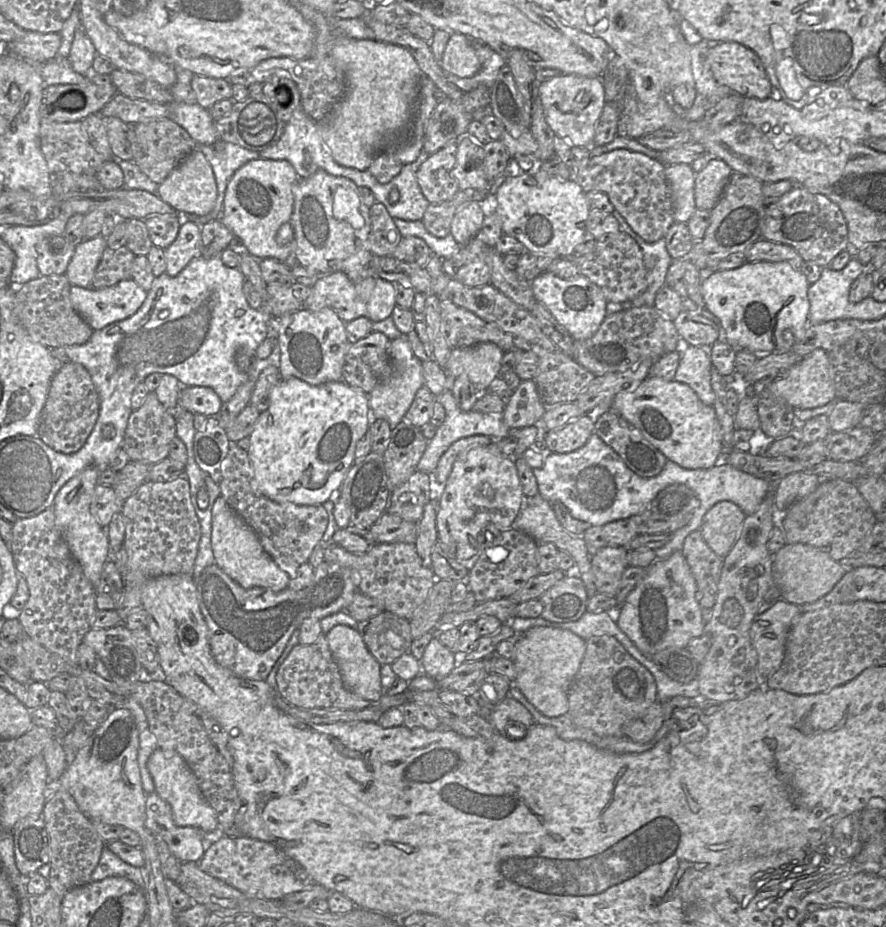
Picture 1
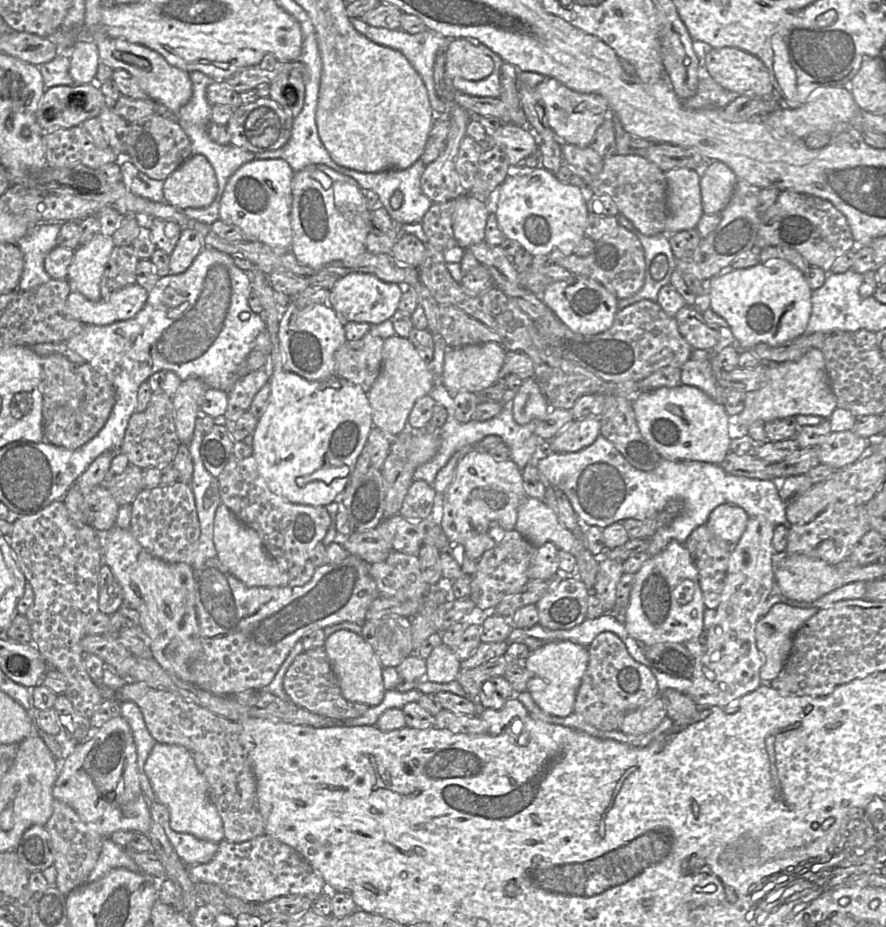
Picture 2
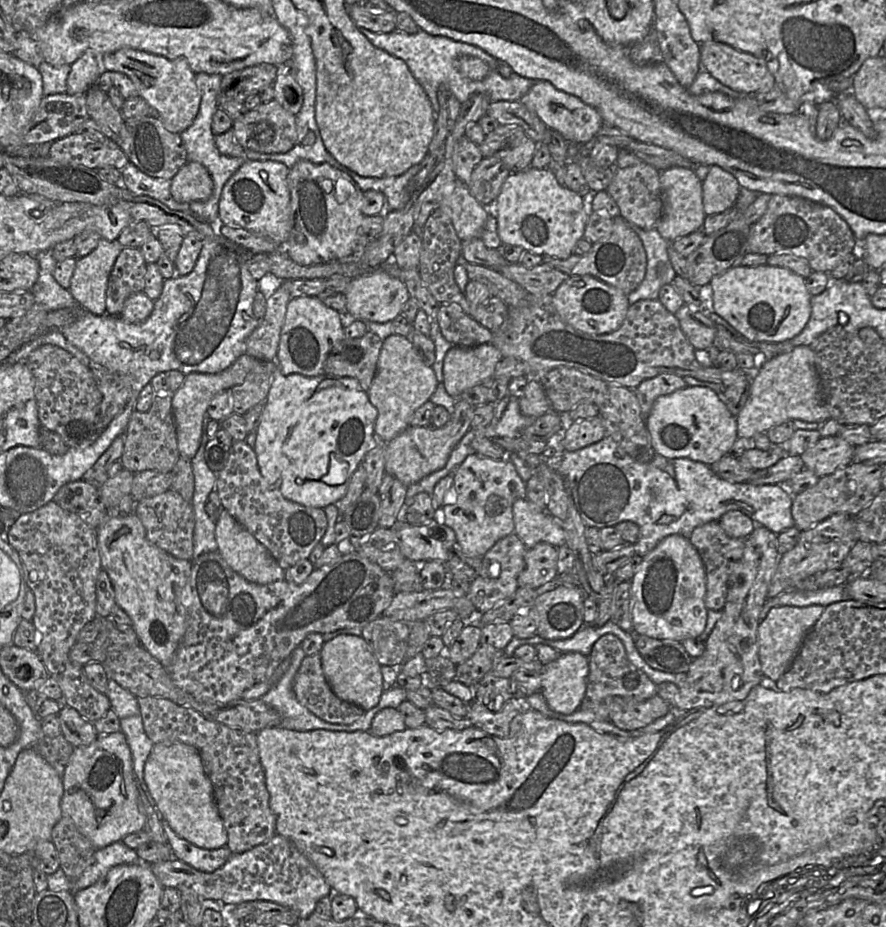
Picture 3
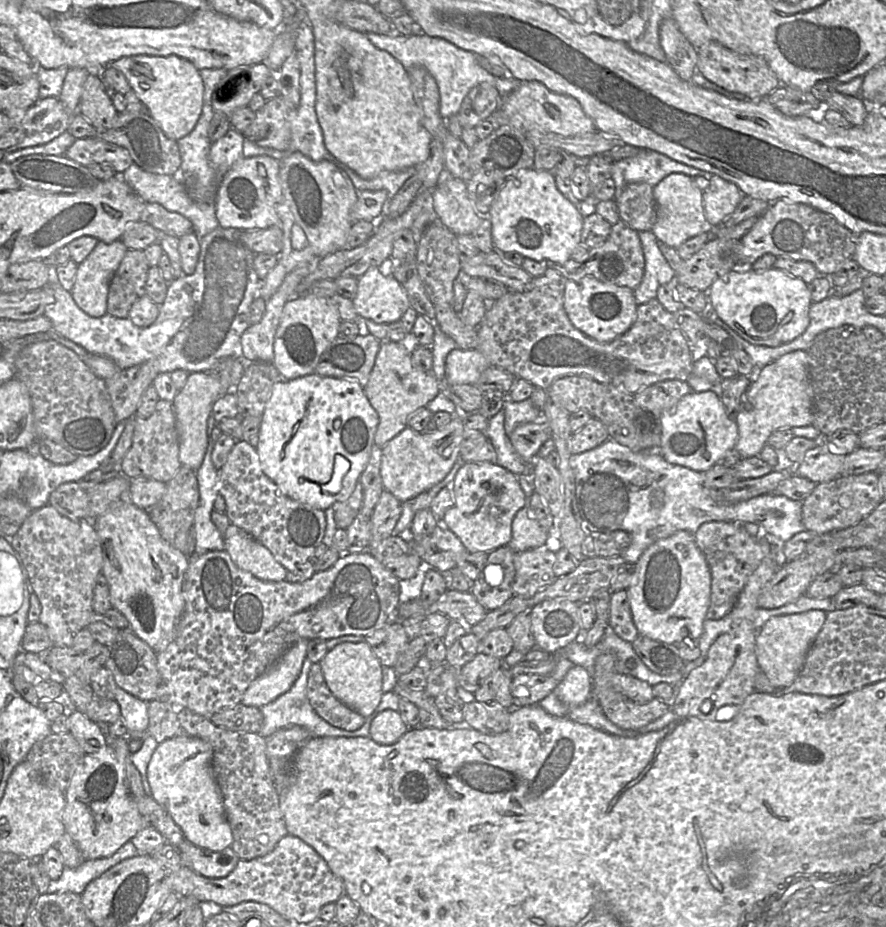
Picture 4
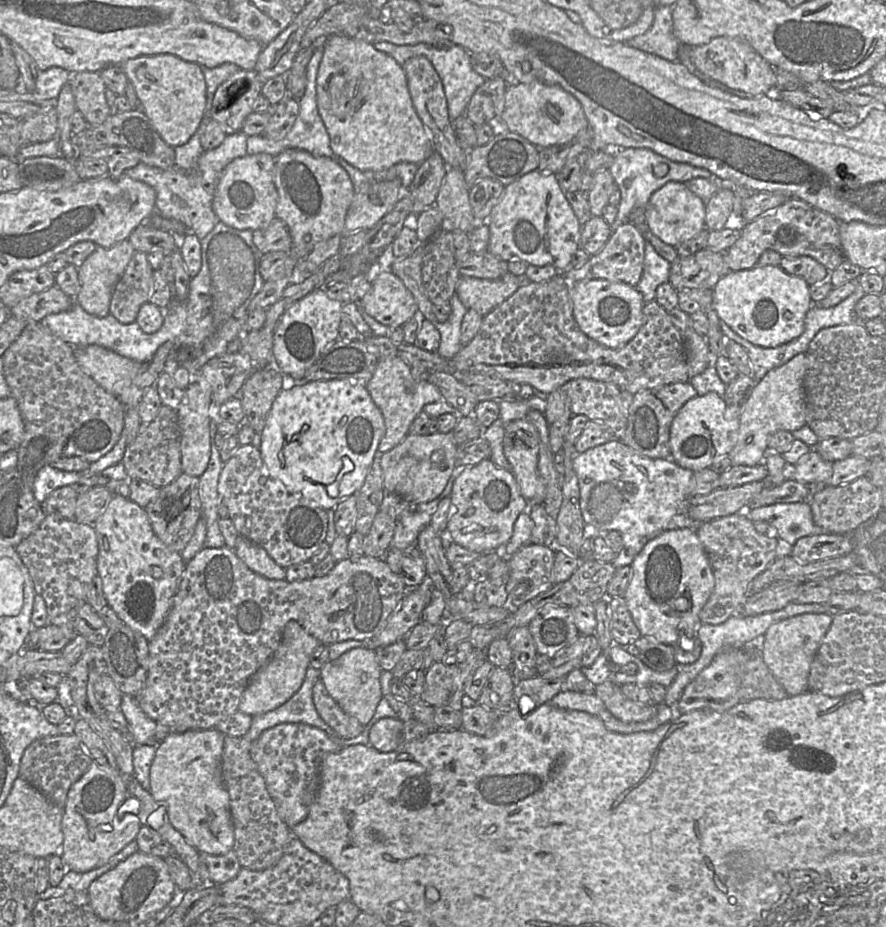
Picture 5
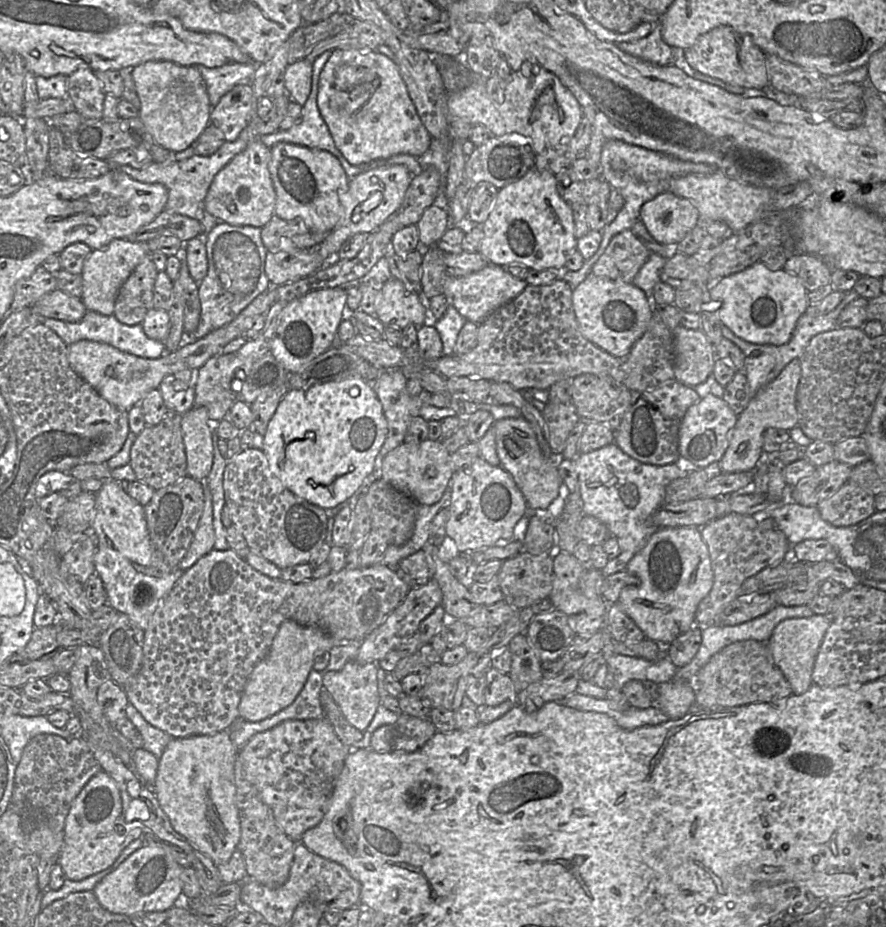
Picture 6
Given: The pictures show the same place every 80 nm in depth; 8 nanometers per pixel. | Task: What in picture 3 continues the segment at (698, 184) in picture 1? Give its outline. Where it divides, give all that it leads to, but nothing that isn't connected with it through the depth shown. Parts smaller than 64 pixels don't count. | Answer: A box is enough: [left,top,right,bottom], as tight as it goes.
[702,165,740,216]

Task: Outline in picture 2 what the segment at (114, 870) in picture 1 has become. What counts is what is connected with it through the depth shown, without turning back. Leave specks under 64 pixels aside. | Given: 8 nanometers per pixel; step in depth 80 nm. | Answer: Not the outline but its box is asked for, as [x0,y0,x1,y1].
[87,838,146,883]

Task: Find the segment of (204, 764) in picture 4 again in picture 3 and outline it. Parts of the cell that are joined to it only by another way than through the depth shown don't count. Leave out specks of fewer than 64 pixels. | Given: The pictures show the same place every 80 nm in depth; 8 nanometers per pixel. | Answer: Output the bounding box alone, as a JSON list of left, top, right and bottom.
[144,742,228,849]

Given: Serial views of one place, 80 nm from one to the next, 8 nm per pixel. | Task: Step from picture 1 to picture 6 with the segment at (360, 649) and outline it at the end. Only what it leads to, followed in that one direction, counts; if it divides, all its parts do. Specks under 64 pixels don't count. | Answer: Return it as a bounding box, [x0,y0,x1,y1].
[322,660,382,732]

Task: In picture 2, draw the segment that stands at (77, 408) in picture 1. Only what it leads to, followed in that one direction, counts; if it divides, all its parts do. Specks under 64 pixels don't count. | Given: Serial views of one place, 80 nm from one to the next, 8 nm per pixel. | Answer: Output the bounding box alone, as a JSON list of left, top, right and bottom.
[44,362,116,450]

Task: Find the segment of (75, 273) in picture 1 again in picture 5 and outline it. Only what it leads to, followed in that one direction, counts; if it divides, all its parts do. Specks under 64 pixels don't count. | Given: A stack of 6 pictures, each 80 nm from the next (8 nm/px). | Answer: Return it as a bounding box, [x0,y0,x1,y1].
[75,239,135,317]

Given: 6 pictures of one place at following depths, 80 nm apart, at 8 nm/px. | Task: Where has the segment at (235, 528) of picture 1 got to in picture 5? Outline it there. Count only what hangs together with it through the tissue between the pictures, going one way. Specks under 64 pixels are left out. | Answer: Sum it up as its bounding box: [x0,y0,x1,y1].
[235,536,286,580]

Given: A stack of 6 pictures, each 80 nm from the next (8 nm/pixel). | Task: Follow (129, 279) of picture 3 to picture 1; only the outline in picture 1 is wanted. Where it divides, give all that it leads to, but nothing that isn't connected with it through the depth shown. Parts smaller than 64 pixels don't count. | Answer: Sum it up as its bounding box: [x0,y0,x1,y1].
[93,245,135,288]

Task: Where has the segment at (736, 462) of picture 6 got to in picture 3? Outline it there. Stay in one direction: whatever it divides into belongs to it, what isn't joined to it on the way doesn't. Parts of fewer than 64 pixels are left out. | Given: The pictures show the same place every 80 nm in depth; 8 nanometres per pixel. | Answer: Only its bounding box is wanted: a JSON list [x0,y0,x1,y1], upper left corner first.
[736,346,830,439]

